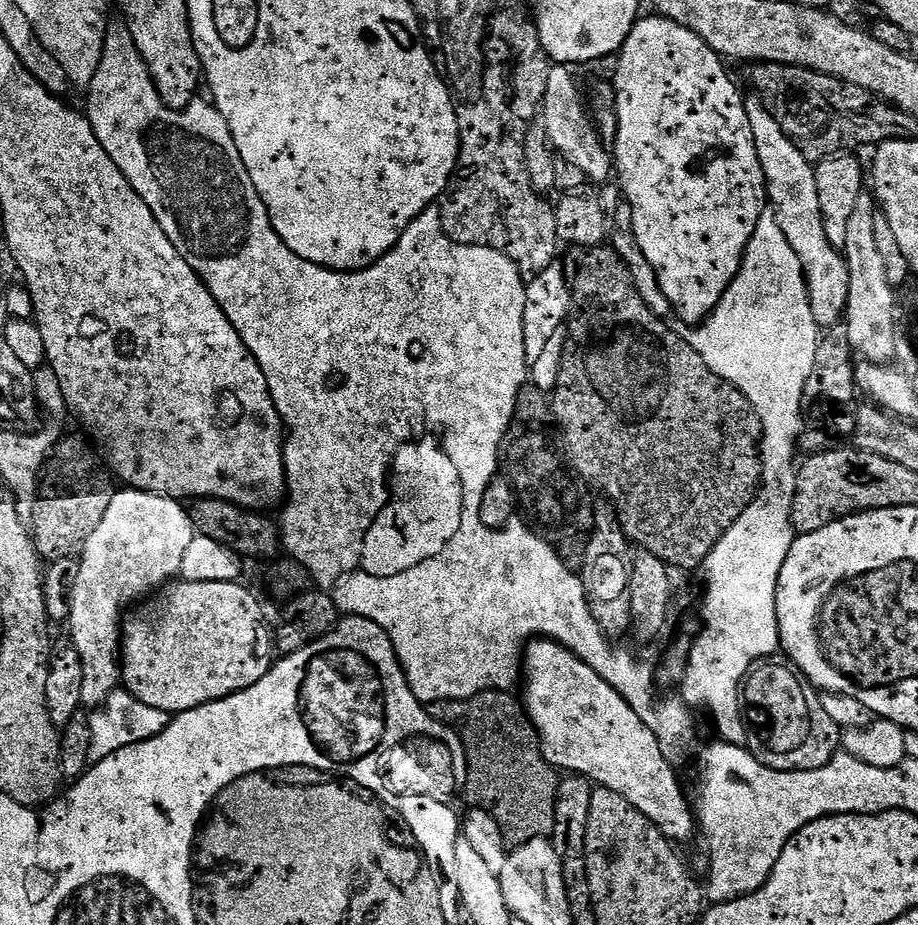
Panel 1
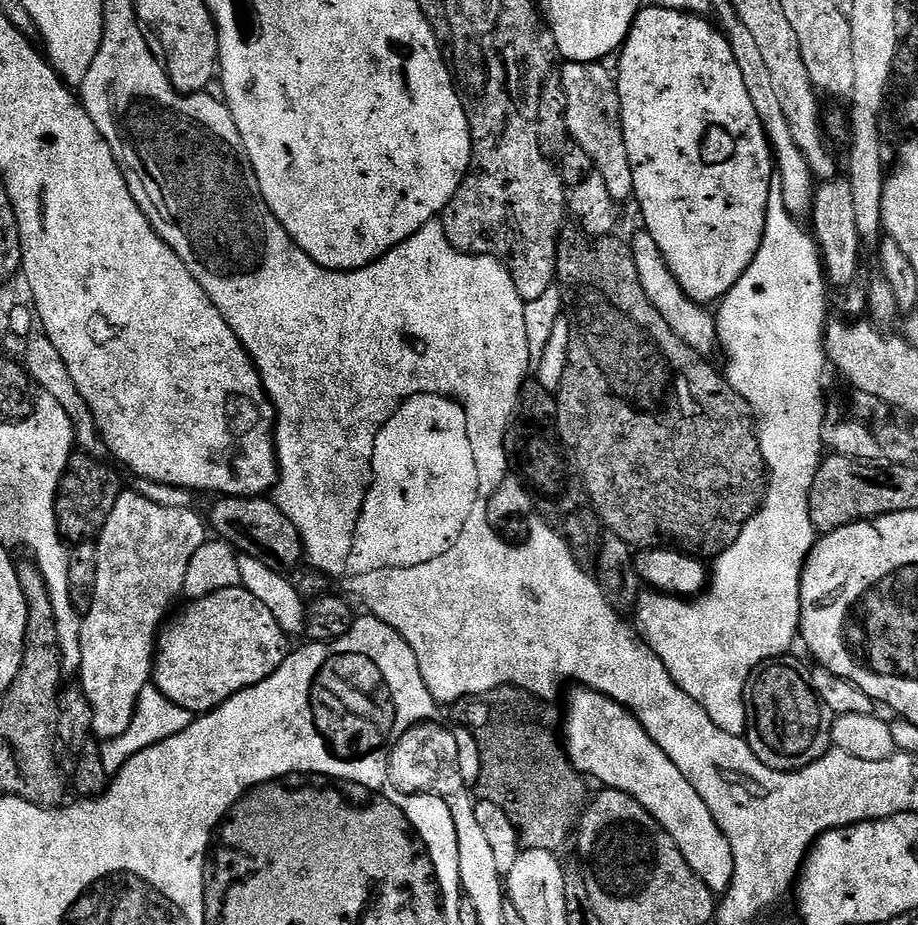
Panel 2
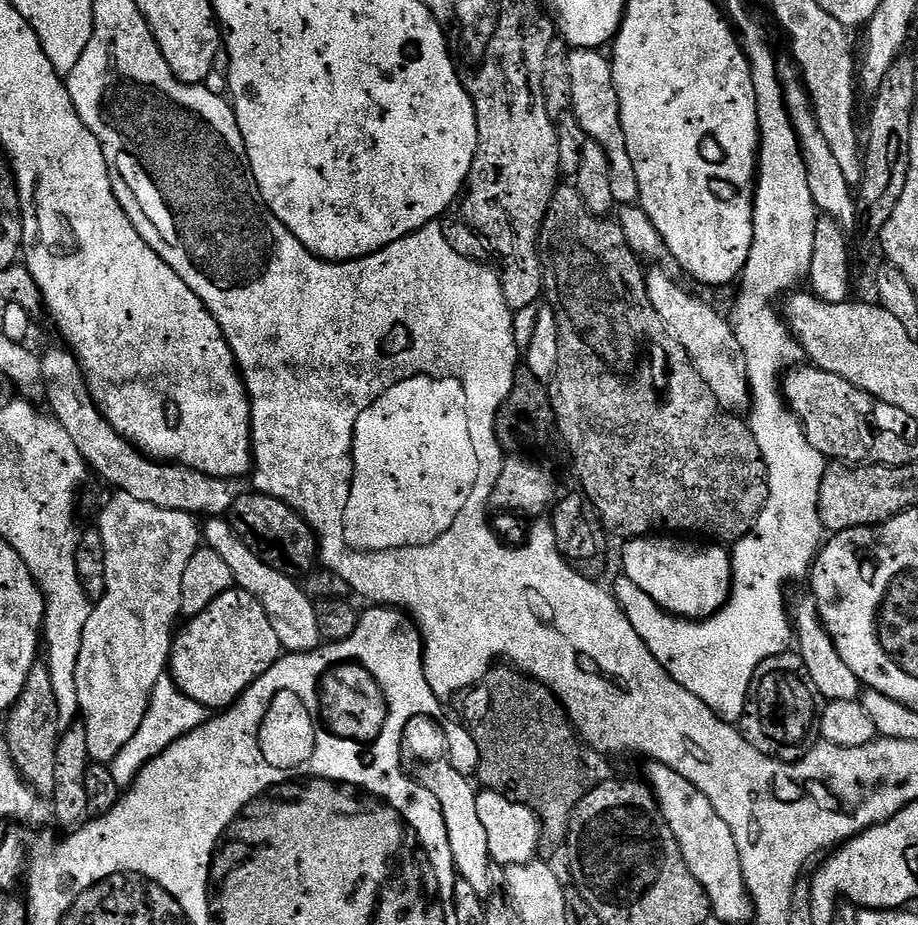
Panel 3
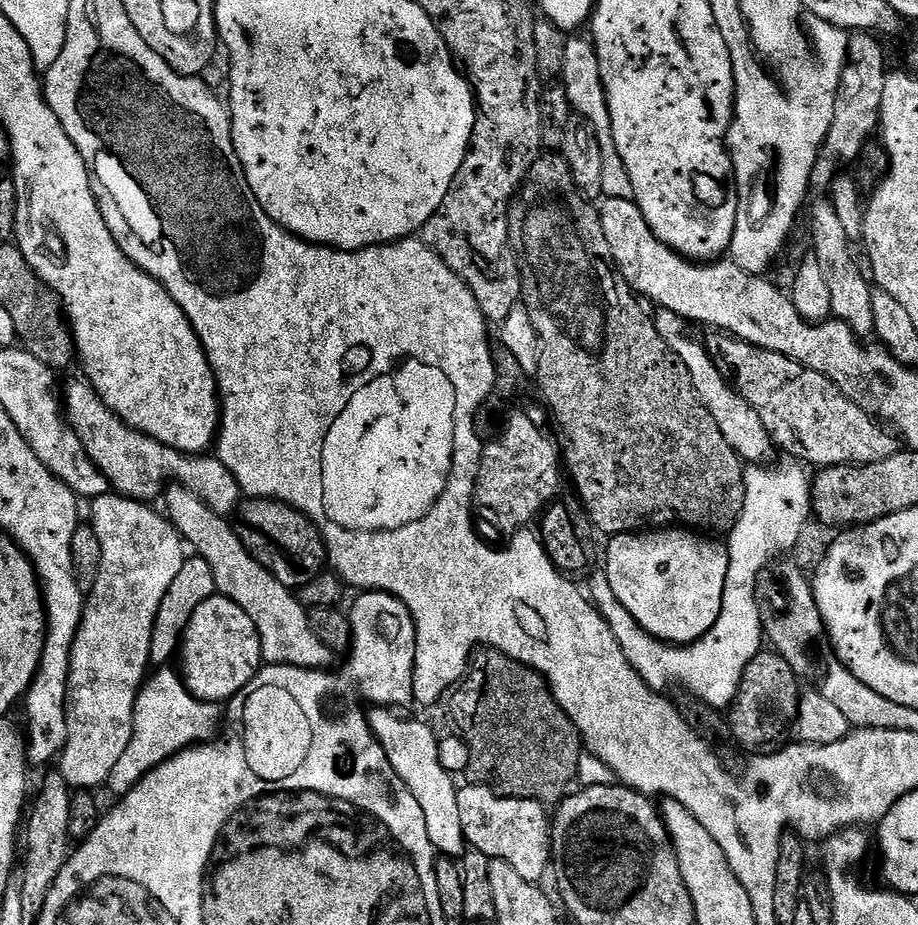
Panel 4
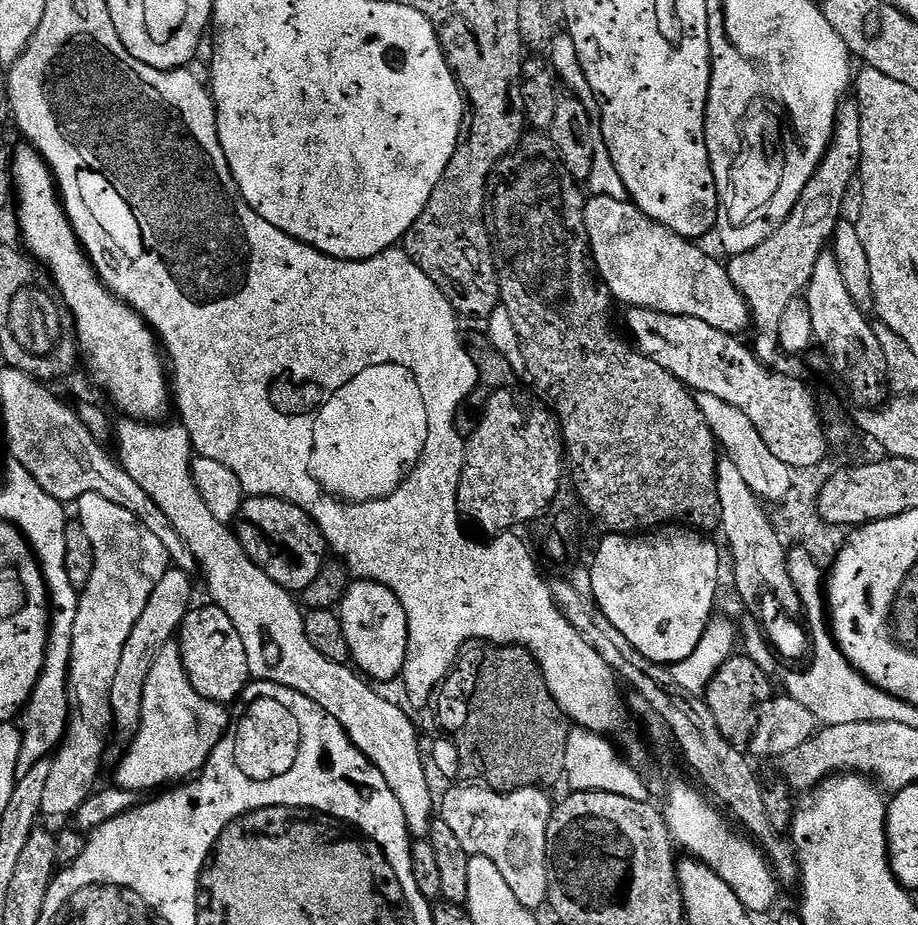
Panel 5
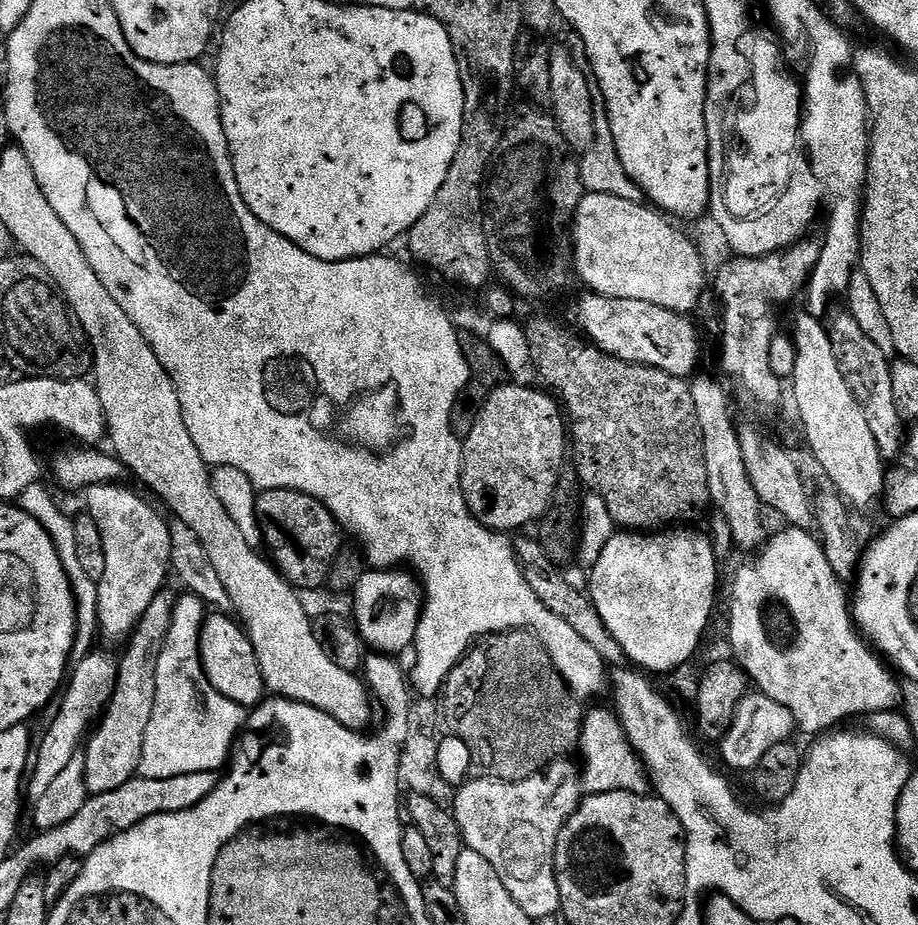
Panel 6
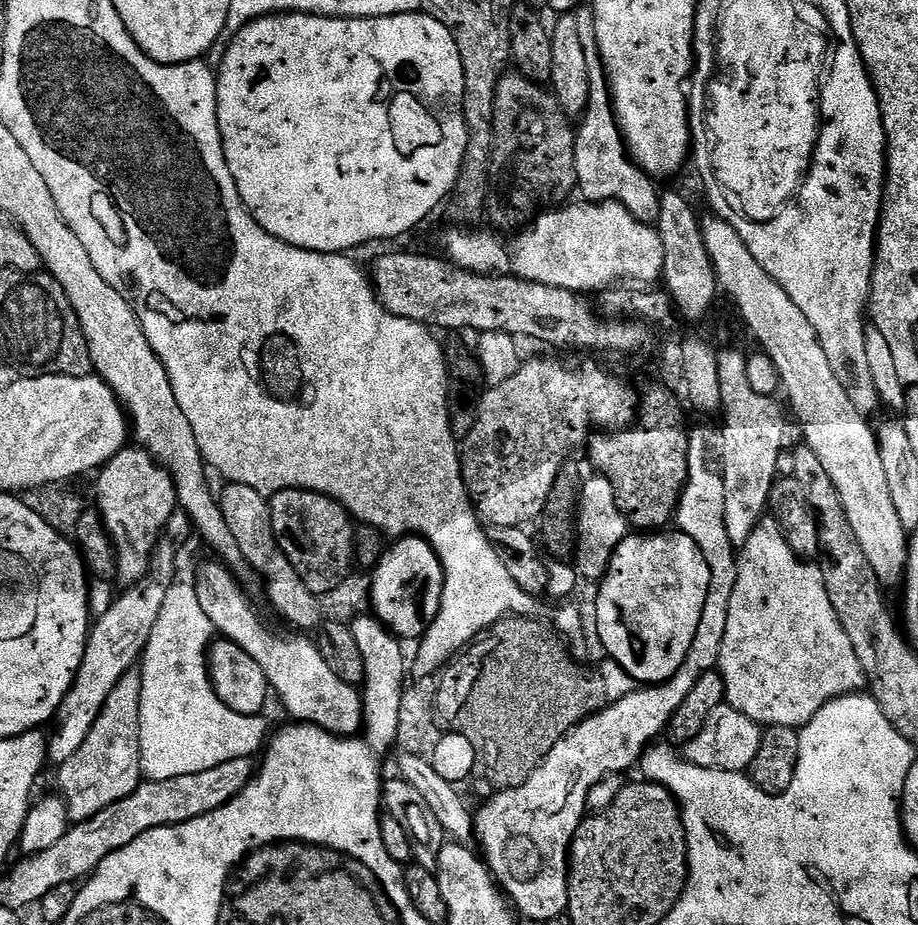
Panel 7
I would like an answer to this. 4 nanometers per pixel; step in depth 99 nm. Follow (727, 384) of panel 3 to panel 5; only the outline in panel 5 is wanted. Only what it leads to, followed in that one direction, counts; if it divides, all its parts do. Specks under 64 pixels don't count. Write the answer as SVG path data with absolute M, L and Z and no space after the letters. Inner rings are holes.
M699 393L697 404L707 418L717 443L728 452L727 455L737 464L742 476L757 495L770 502L770 500L785 501L794 488L794 472L784 460L779 459L772 448L769 447L761 432L754 426L752 420L737 407L716 398L714 395ZM788 495L788 497L786 497Z

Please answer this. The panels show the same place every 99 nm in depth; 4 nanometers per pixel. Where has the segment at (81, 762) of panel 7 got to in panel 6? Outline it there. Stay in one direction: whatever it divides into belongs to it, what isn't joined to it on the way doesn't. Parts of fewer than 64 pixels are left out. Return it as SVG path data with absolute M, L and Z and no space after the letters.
M168 591L159 592L154 602L146 606L146 614L142 614L136 631L127 641L128 649L125 650L124 657L119 657L112 701L104 709L102 719L95 725L94 731L87 737L82 759L84 781L91 795L118 790L118 786L126 786L126 782L130 782L140 771L146 726L150 726L150 718L155 710L156 663L167 640L172 611L175 610L178 599L177 593Z

